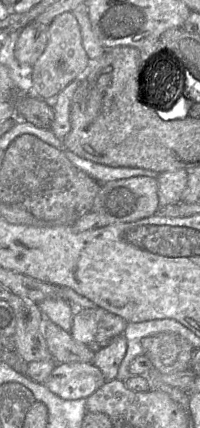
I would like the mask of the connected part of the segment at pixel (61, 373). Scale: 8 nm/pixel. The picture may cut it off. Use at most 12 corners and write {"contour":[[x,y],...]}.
{"contour":[[57,363],[44,384],[86,399],[106,383],[93,363]]}

